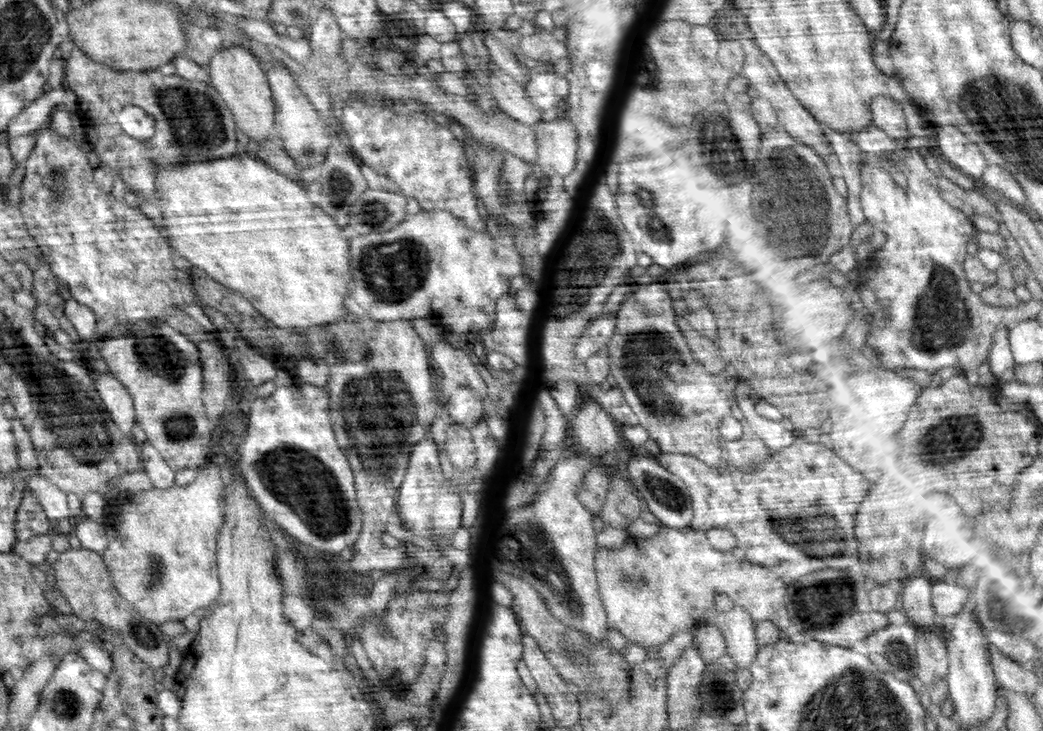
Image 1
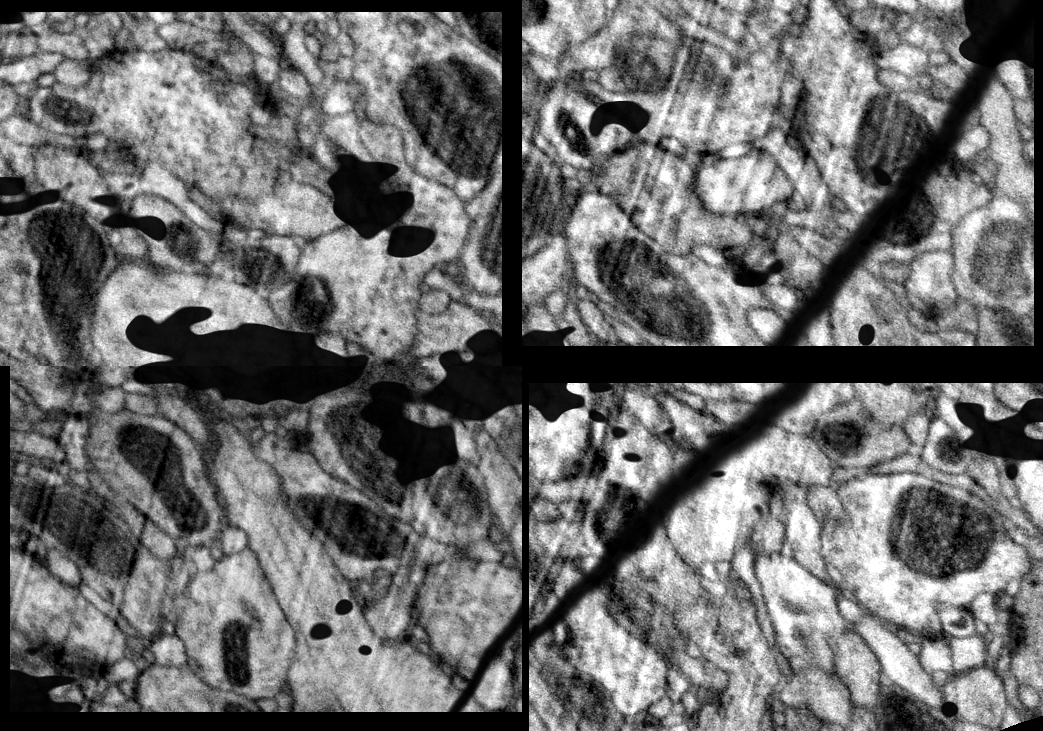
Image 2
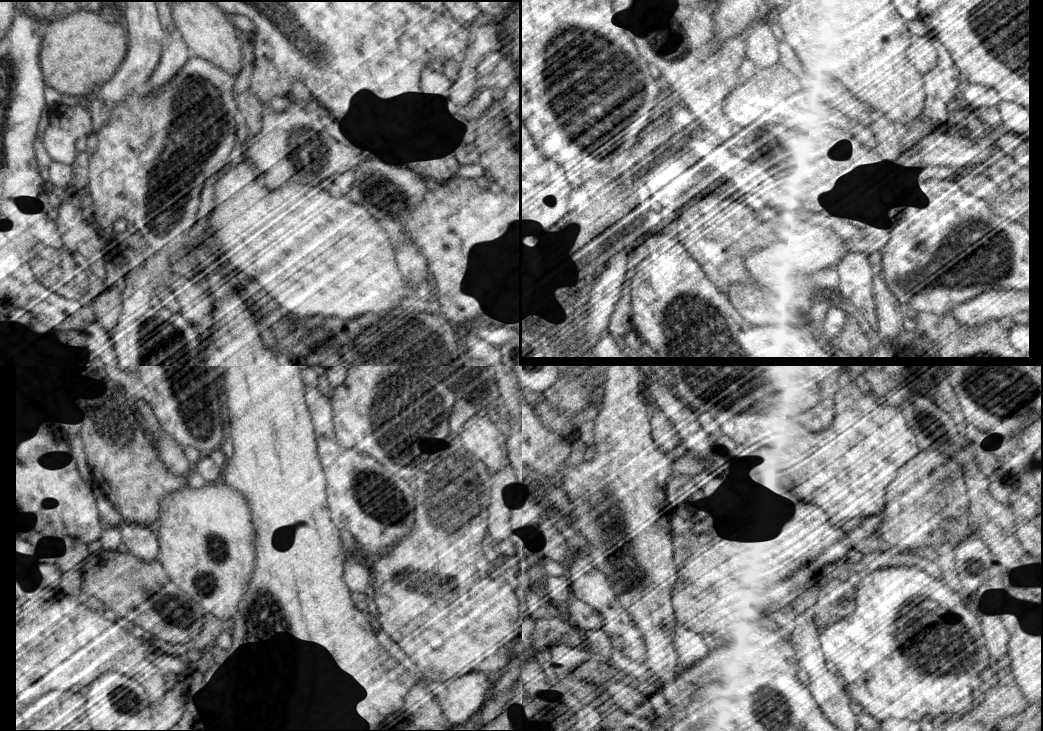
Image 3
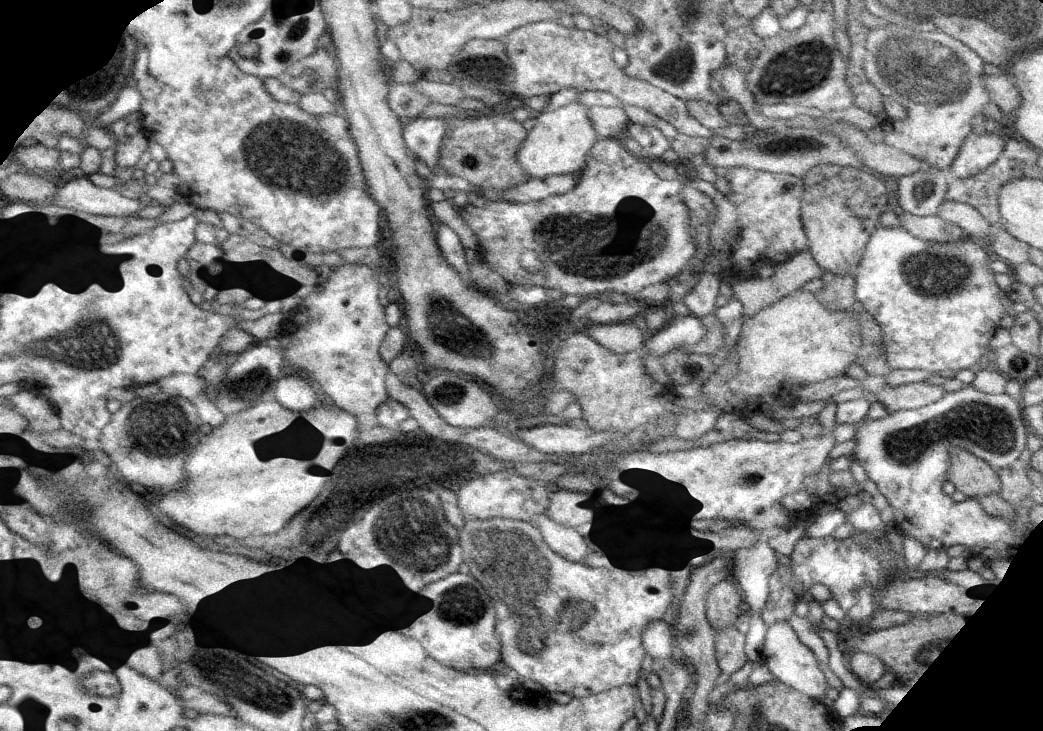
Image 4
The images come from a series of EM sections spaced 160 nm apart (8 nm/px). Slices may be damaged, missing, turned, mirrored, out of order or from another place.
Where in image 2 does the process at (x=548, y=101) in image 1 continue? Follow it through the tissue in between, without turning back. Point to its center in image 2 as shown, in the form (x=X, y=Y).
(x=340, y=97)

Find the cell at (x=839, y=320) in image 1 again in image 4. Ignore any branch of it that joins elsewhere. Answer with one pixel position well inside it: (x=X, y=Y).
(x=561, y=142)

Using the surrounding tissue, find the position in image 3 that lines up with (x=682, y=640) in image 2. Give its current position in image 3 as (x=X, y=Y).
(x=646, y=686)

